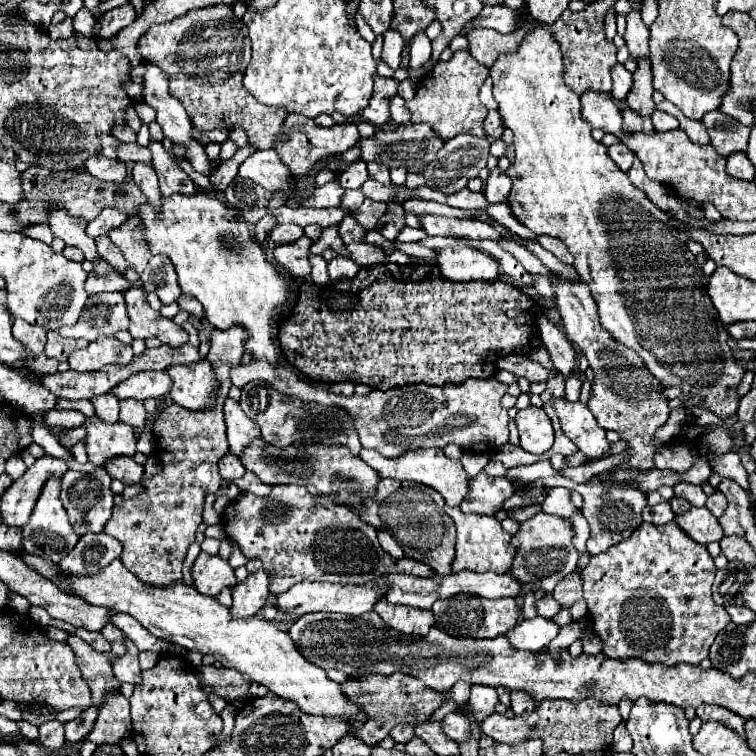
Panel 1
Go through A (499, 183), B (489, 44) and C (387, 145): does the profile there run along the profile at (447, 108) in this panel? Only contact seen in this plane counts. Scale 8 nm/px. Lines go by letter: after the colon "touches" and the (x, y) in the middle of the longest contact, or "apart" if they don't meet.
A: apart
B: touches (477, 60)
C: touches (430, 128)

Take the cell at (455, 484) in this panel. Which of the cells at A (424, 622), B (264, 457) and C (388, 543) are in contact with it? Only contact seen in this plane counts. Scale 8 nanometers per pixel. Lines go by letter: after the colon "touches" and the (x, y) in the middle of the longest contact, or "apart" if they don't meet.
A: apart
B: touches (370, 466)
C: apart

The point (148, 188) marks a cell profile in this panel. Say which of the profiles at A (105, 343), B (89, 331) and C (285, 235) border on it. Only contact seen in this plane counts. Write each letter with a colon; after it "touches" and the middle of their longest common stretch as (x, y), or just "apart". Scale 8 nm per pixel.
A: apart
B: apart
C: apart

